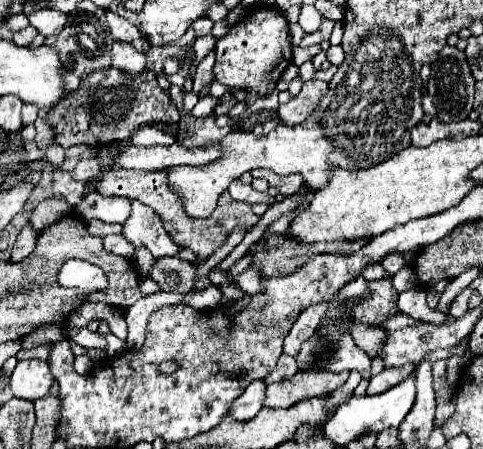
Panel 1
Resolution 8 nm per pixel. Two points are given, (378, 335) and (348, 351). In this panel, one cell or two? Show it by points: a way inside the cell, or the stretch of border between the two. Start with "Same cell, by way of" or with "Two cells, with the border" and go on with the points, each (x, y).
Two cells, with the border (347, 331), (348, 334), (351, 334), (351, 337), (355, 340), (355, 343), (363, 351), (365, 351), (365, 353), (367, 353), (369, 357), (372, 358)

